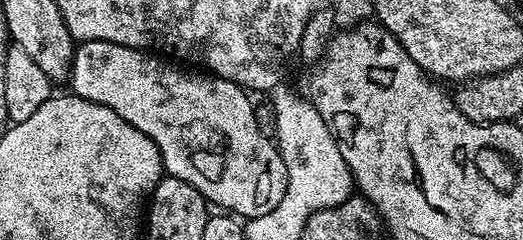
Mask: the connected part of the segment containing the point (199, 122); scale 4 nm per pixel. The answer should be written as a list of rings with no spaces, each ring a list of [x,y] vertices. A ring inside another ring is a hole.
[[[83,41],[77,46],[76,56],[72,59],[71,83],[71,94],[106,105],[106,109],[114,109],[122,121],[146,133],[146,137],[158,145],[165,172],[194,185],[209,204],[216,206],[217,203],[220,206],[217,208],[247,221],[270,213],[278,201],[287,196],[288,174],[280,148],[262,135],[255,121],[253,100],[248,100],[251,99],[249,92],[234,81],[196,69],[185,69],[159,54],[139,51],[137,47],[110,41]]]

